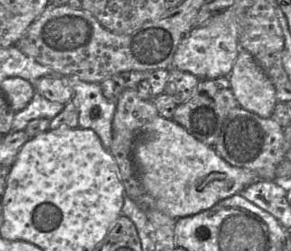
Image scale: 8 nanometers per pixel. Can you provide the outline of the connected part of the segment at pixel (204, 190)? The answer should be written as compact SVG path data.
M160 115L138 134L133 161L145 192L154 201L154 209L176 220L208 210L263 180L251 170L230 165L213 147L203 144L184 127Z

